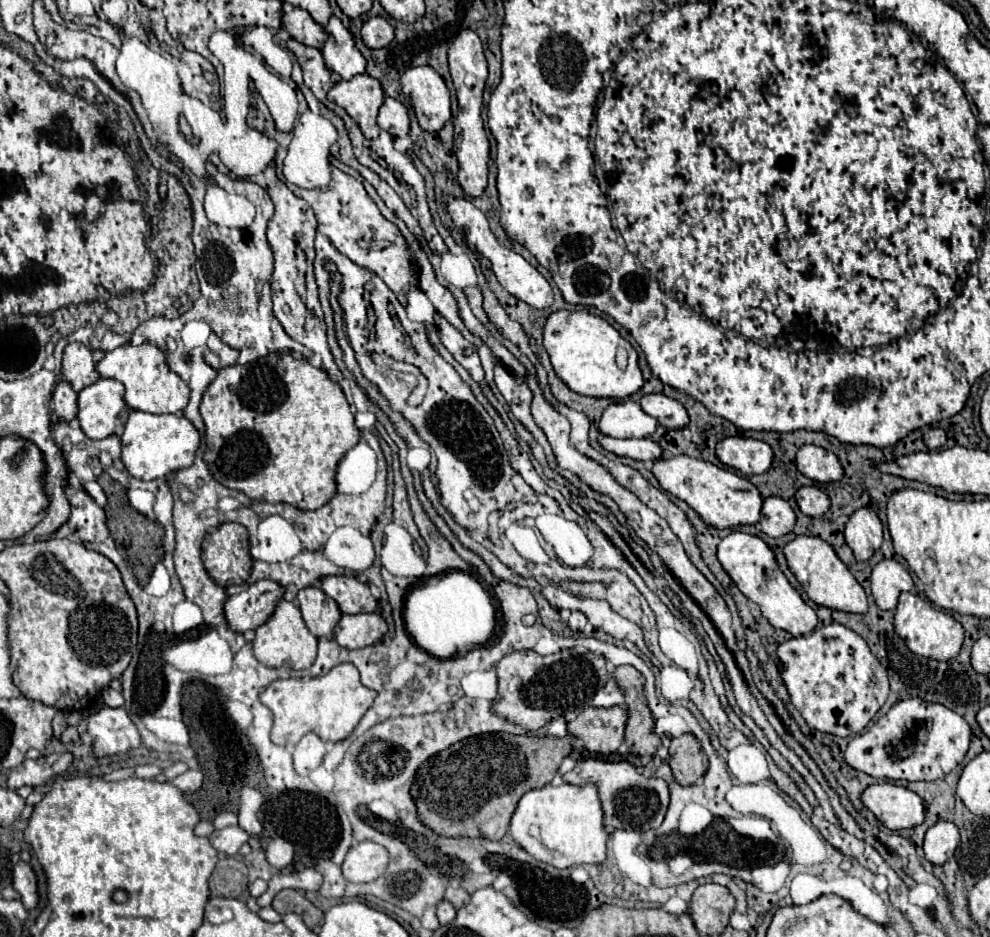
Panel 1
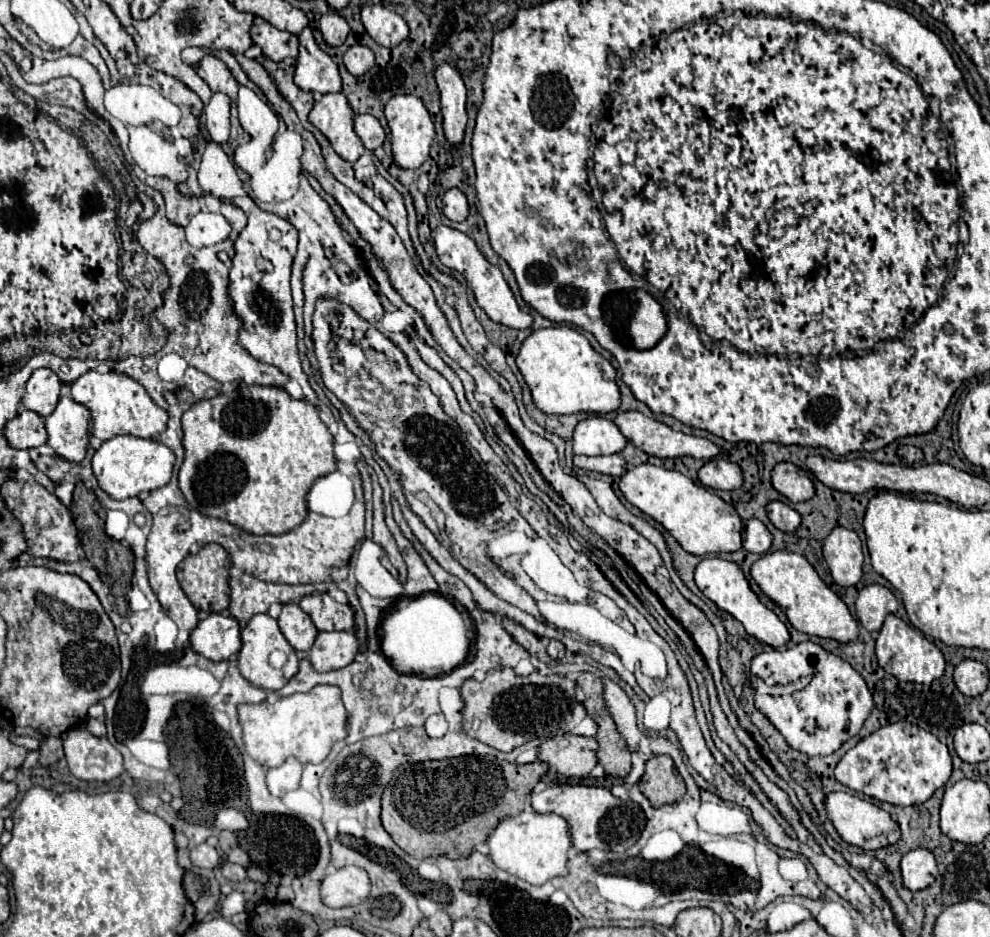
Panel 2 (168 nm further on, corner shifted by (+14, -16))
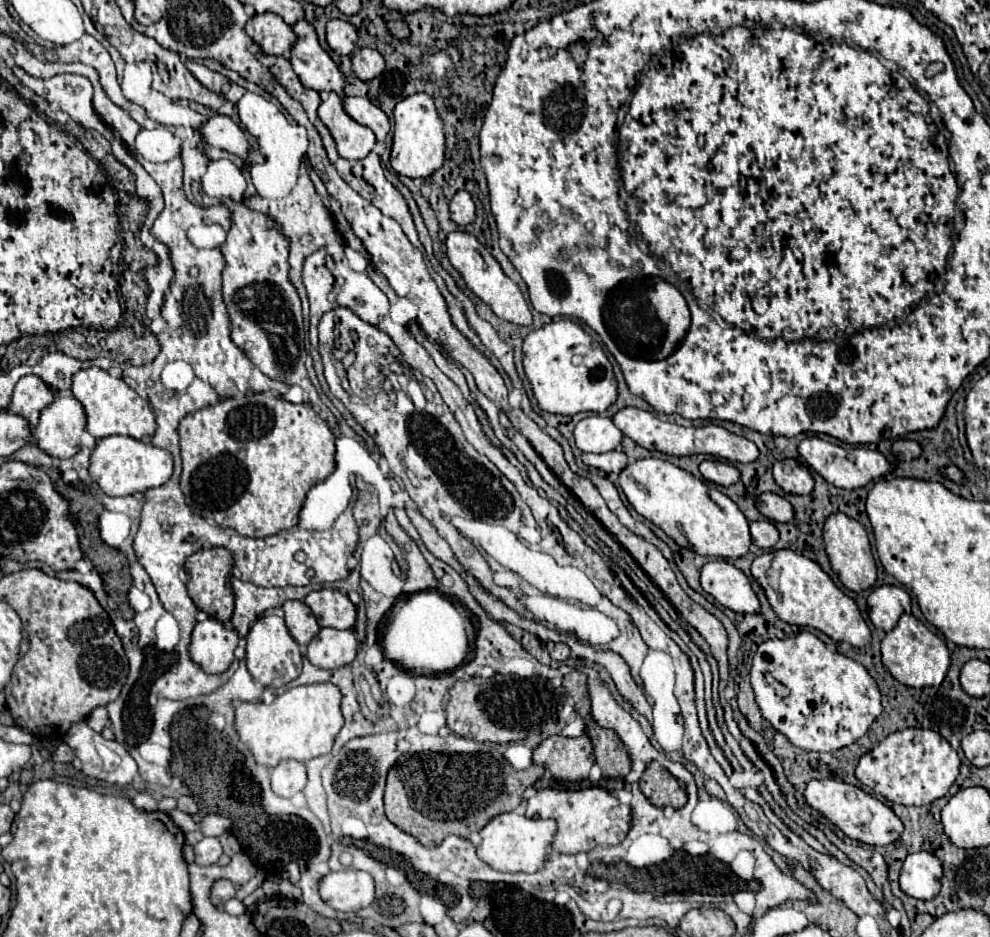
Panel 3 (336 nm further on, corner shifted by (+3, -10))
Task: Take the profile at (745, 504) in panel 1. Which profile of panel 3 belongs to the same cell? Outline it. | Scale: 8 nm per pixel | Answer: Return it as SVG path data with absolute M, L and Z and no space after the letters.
M643 458L619 474L619 486L637 514L659 526L681 548L721 558L741 558L749 552L749 522L737 504L679 466L659 458Z

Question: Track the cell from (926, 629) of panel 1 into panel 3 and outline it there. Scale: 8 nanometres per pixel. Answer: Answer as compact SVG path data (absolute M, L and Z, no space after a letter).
M903 614L899 618L899 624L885 634L885 638L881 640L881 654L883 664L891 672L891 676L911 688L939 686L949 668L949 650L945 642L927 626L923 626L913 614Z

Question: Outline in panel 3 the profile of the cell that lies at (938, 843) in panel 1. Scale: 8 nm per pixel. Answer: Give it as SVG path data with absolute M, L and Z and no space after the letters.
M915 852L903 862L899 886L911 898L933 900L941 890L941 876L943 868L937 856L929 852Z

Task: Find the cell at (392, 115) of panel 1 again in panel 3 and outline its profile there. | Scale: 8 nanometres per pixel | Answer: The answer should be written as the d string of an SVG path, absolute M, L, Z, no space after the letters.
M343 96L343 110L361 126L367 126L377 136L377 142L383 142L389 132L389 118L387 114L371 104L367 98L357 96Z

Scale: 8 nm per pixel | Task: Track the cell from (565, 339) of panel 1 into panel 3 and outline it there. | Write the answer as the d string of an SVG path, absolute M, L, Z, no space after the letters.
M567 318L551 322L525 336L523 368L543 412L605 412L617 400L617 380L603 348L579 324Z

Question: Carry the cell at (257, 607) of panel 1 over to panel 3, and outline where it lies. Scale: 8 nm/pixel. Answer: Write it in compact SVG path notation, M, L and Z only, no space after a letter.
M207 618L197 622L191 632L189 658L207 674L225 672L235 660L233 652L237 648L239 636L233 628Z

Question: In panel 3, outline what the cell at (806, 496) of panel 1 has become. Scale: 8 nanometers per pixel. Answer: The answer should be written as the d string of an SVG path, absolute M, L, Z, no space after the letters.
M763 492L761 496L757 496L755 506L771 522L789 522L793 518L791 504L785 498L771 492Z

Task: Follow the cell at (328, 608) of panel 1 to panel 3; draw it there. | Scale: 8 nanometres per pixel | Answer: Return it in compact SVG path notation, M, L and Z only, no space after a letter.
M287 600L281 606L281 610L283 610L287 630L299 646L307 646L317 636L317 632L321 630L317 624L317 618L313 618L311 610L303 602Z

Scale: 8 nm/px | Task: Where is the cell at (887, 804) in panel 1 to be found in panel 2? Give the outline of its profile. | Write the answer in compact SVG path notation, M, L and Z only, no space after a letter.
M832 792L826 798L826 810L828 810L828 818L832 820L834 828L842 836L842 840L848 844L854 844L862 850L878 850L878 848L890 846L900 840L898 822L894 822L886 810L882 810L880 806L876 806L864 798L858 798L858 796L846 794L846 792Z

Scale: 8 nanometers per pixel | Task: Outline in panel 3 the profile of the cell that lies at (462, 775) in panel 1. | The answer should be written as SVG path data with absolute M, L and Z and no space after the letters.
M403 754L395 766L387 774L385 786L385 814L387 818L405 830L407 834L415 836L423 846L433 848L439 846L449 834L455 836L469 836L471 832L479 832L493 816L511 812L523 802L523 792L543 776L545 768L531 764L527 770L515 770L505 762L505 758L495 758L493 754Z

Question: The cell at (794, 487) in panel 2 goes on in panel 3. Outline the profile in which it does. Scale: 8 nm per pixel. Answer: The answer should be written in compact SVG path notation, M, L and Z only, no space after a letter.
M781 460L773 466L773 478L787 494L809 494L813 490L813 478L809 468L799 460Z

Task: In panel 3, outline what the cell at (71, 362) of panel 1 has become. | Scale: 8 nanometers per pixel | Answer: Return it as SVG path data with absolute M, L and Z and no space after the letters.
M25 376L15 384L7 410L25 418L29 430L33 430L33 426L37 426L41 410L49 406L49 402L53 402L53 390L49 390L49 386L45 386L45 382L39 378Z

